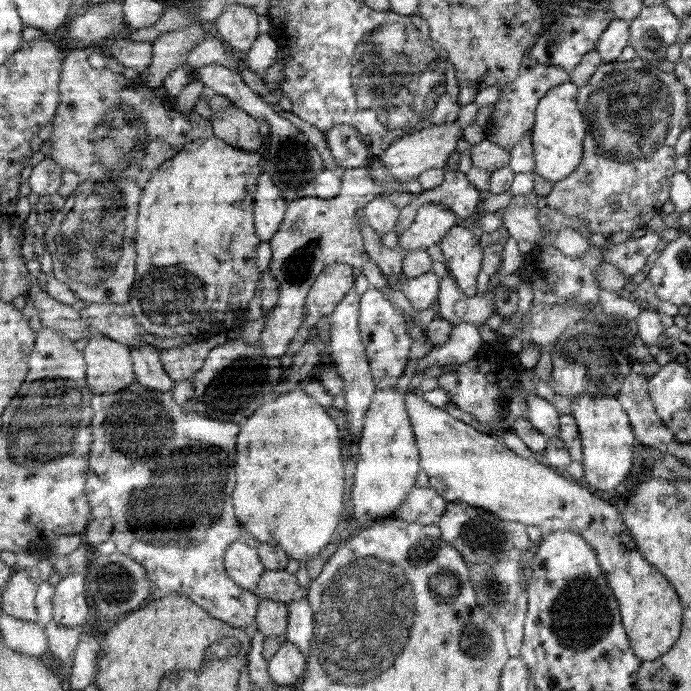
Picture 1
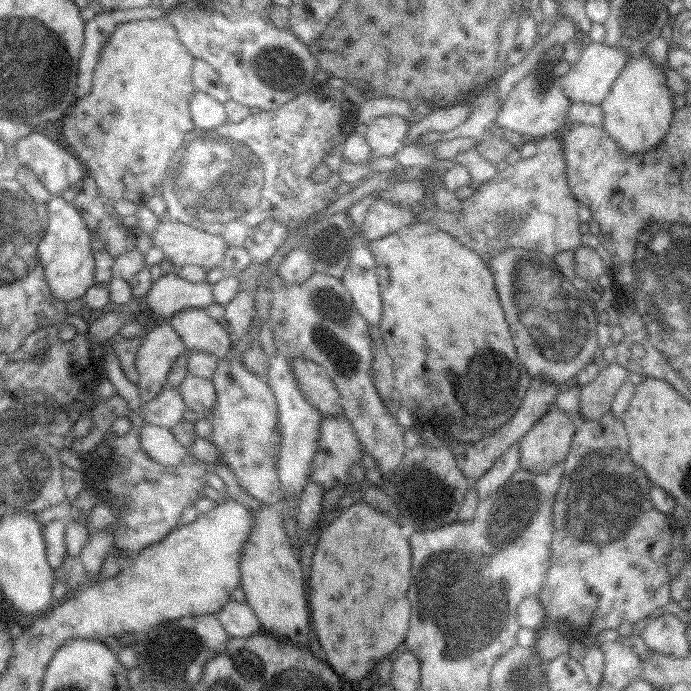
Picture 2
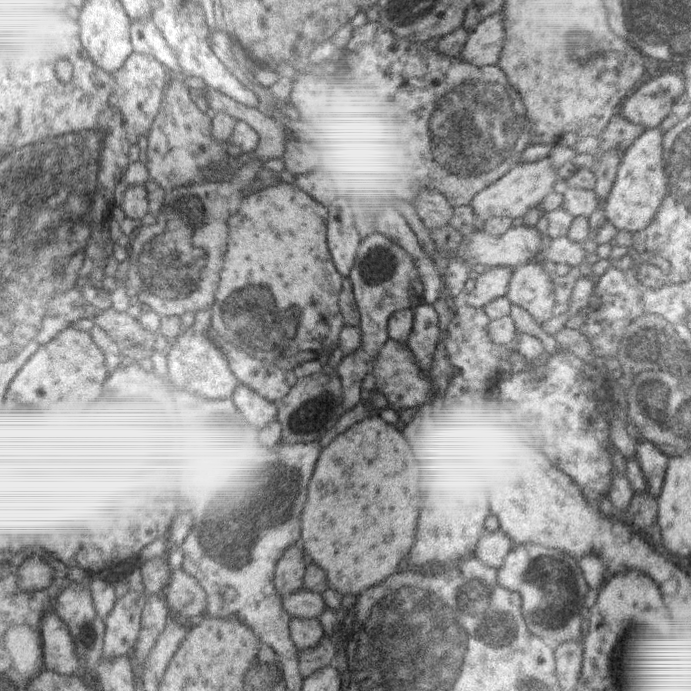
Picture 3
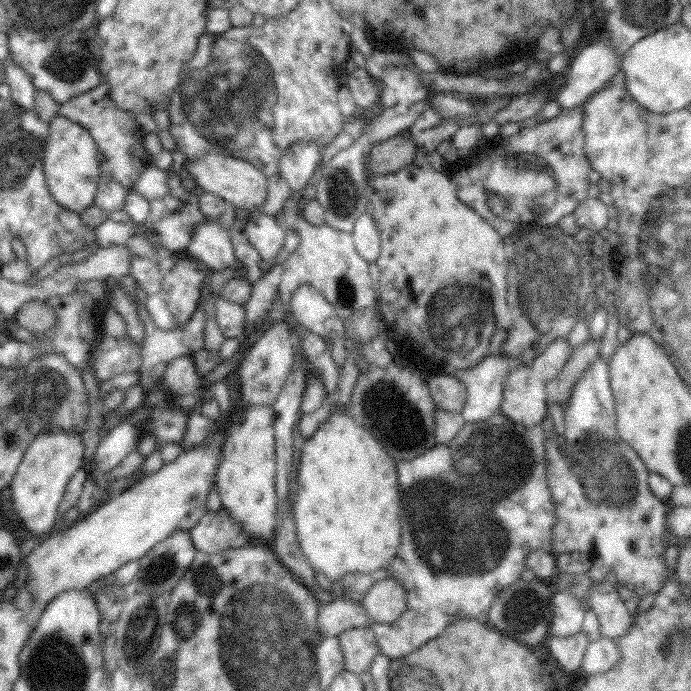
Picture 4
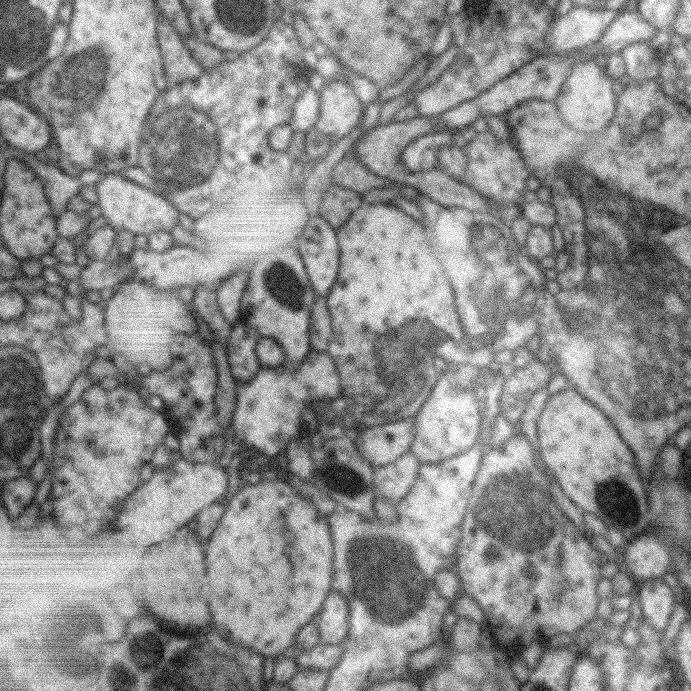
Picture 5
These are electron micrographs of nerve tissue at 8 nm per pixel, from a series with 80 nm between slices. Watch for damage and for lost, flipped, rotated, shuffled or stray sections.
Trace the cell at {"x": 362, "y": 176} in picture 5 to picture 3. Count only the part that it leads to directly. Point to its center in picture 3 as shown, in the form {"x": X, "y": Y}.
{"x": 299, "y": 156}

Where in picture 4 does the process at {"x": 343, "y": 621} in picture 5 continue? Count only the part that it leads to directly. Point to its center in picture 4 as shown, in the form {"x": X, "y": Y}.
{"x": 384, "y": 603}

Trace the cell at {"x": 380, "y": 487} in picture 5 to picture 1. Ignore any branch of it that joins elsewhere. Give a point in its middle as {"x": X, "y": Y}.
{"x": 149, "y": 371}

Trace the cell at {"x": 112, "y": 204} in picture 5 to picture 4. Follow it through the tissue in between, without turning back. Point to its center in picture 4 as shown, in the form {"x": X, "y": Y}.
{"x": 244, "y": 187}

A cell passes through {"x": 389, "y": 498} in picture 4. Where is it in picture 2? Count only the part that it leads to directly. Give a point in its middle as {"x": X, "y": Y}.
{"x": 358, "y": 601}

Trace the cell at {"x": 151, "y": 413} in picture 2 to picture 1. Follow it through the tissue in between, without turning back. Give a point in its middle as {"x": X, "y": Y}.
{"x": 454, "y": 306}

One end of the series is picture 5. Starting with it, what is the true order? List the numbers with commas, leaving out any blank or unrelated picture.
5, 3, 2, 1, 4

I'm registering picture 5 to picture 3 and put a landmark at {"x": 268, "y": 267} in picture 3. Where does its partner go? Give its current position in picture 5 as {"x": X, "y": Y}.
{"x": 404, "y": 300}

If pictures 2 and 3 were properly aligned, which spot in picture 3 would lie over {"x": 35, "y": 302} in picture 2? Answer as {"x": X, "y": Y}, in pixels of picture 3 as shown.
{"x": 660, "y": 230}

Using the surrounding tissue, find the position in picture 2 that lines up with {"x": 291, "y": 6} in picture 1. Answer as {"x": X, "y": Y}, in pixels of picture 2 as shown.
{"x": 332, "y": 117}

